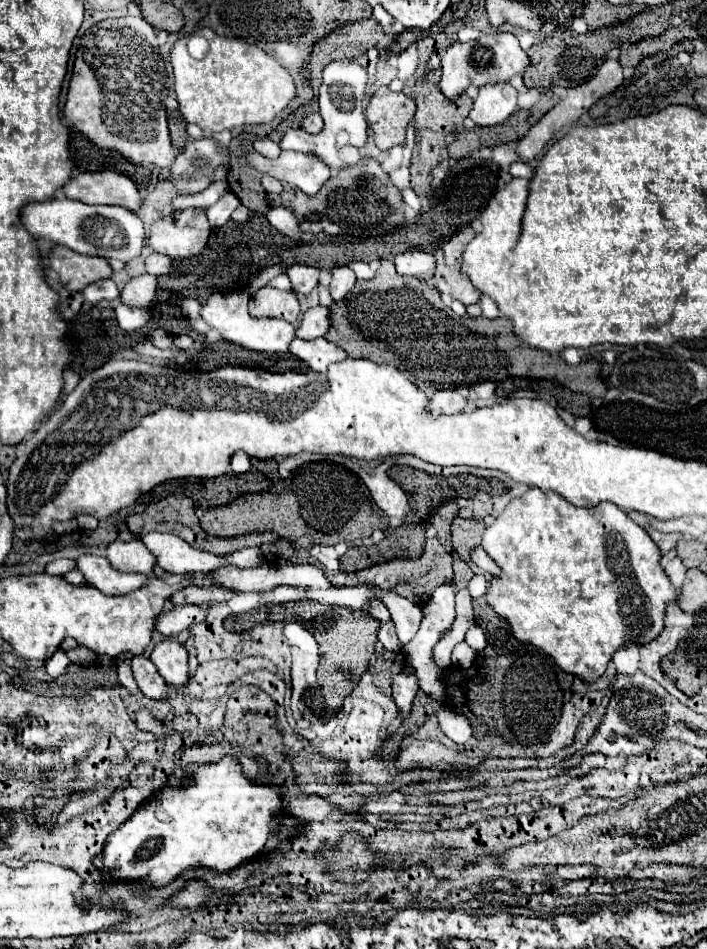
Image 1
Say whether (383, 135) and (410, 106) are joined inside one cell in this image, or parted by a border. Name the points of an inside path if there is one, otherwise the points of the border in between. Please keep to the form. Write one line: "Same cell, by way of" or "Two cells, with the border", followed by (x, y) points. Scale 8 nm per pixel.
Same cell, by way of (392, 138)

